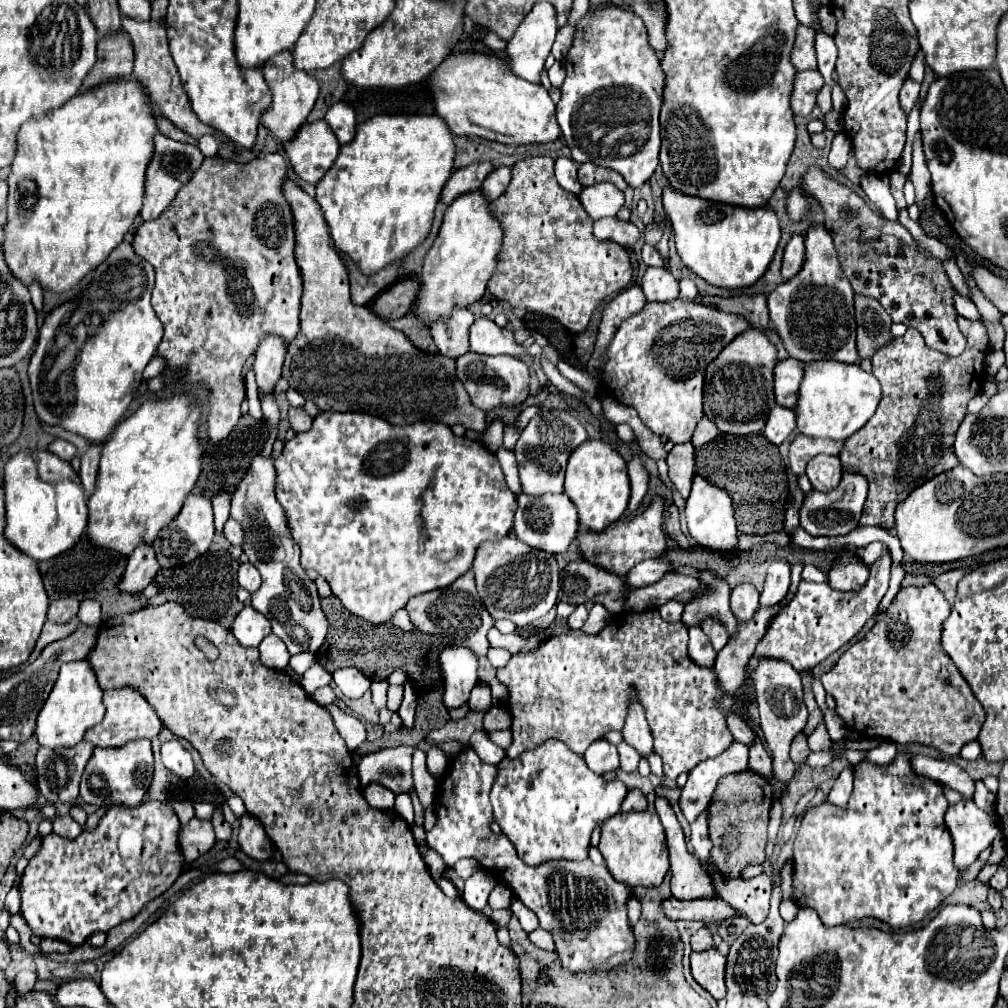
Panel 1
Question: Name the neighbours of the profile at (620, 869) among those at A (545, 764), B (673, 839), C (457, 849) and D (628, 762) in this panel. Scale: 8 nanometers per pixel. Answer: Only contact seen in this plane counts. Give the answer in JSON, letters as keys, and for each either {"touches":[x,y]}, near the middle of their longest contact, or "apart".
{"A":{"touches":[610,817]},"B":{"touches":[664,838]},"C":{"touches":[616,879]},"D":"apart"}

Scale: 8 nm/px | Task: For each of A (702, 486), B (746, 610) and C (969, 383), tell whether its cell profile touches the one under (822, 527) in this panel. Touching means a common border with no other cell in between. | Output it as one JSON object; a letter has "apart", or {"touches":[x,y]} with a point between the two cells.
{"A":"apart","B":"apart","C":{"touches":[867,491]}}

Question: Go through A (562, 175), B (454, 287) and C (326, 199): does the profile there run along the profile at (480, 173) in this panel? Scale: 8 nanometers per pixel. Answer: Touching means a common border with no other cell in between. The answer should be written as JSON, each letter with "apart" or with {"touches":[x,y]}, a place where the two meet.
{"A":"apart","B":{"touches":[464,193]},"C":{"touches":[446,181]}}

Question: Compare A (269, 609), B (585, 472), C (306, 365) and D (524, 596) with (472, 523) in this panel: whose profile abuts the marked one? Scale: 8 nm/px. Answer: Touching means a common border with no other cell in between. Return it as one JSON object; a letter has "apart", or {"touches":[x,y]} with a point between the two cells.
{"A":{"touches":[285,518]},"B":"apart","C":{"touches":[385,419]},"D":{"touches":[484,541]}}

